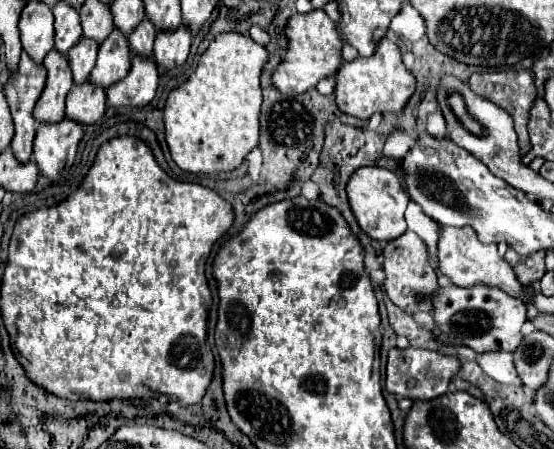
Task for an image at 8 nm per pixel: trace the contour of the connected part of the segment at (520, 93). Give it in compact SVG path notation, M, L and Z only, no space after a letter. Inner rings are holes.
M511 71L473 73L469 79L469 87L477 95L493 101L495 105L499 105L501 109L505 109L507 113L513 115L515 131L519 135L521 155L527 155L531 151L527 123L529 123L531 107L533 107L537 93L535 93L533 81L529 85L515 85L513 77L515 77L515 73L511 73Z

